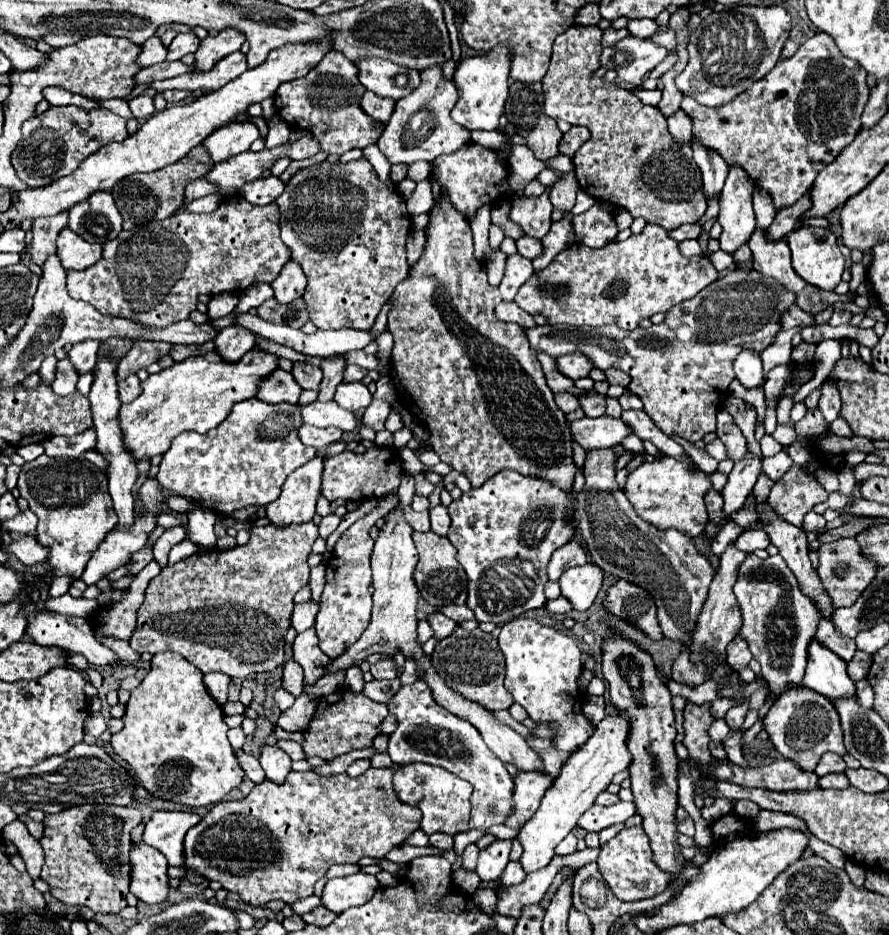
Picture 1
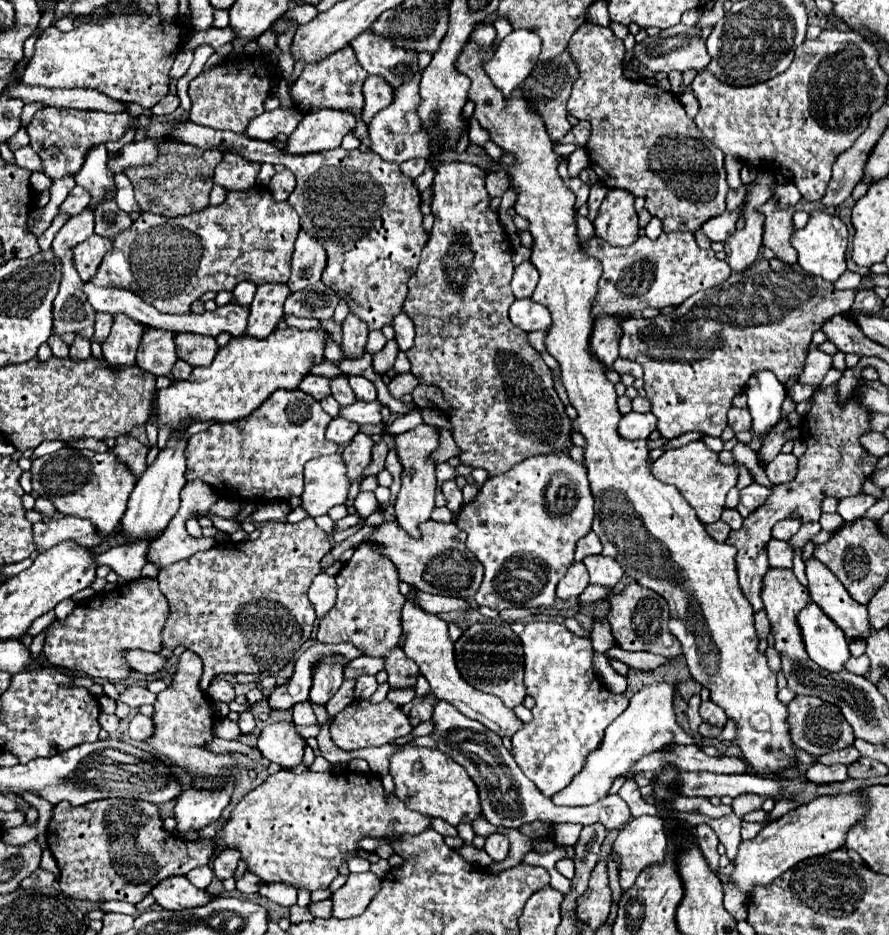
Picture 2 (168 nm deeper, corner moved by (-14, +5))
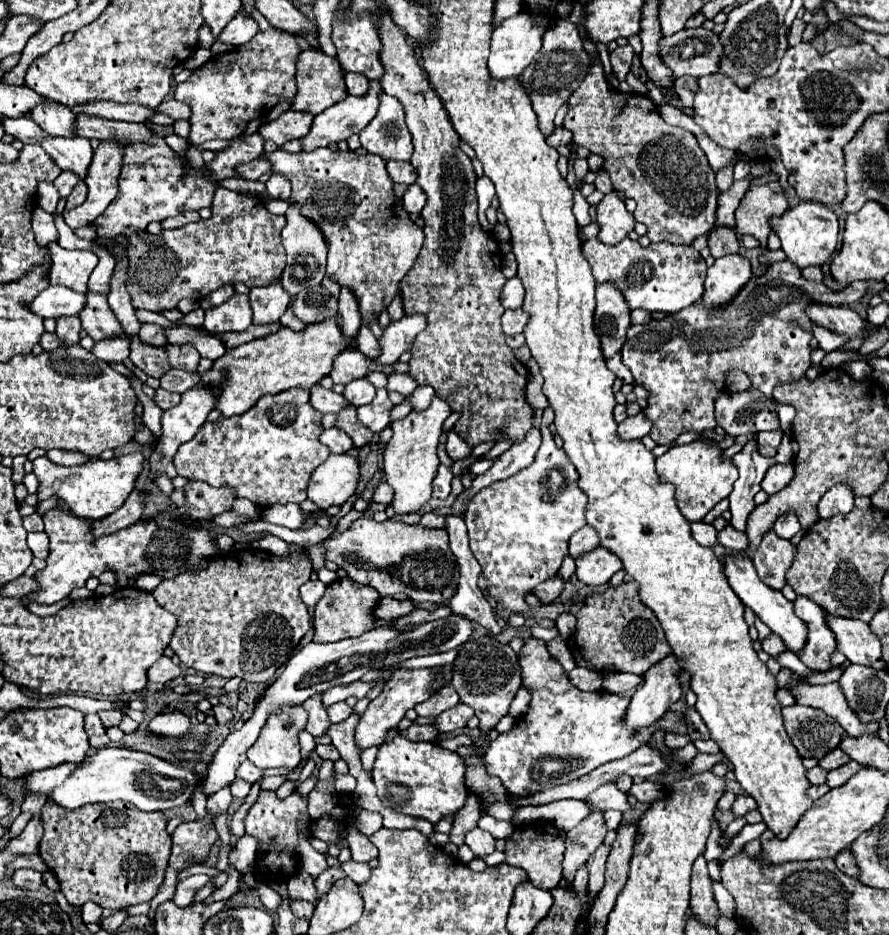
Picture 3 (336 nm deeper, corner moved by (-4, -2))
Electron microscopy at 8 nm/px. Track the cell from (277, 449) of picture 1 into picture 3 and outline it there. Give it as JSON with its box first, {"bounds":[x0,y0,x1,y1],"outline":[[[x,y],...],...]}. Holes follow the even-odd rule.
{"bounds":[175,391,331,507],"outline":[[[281,391],[277,395],[265,395],[243,415],[229,419],[221,417],[215,423],[207,421],[191,441],[179,447],[175,455],[175,467],[181,477],[187,477],[191,481],[205,481],[211,487],[229,487],[237,493],[237,497],[245,497],[261,507],[269,507],[275,503],[301,503],[307,499],[309,475],[331,455],[331,451],[319,443],[321,431],[321,413],[311,407],[309,391]]]}

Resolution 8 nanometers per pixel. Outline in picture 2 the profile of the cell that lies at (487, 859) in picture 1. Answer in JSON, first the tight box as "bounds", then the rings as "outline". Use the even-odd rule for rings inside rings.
{"bounds":[485,834,509,862],"outline":[[[491,834],[487,836],[485,840],[485,852],[495,860],[495,862],[501,862],[507,858],[507,852],[509,852],[509,840],[505,834]]]}

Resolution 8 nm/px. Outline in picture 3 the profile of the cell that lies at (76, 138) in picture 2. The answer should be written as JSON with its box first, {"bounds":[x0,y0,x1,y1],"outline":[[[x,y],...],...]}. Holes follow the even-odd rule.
{"bounds":[29,103,77,135],"outline":[[[57,103],[35,107],[29,117],[49,135],[77,135],[75,133],[75,115]]]}

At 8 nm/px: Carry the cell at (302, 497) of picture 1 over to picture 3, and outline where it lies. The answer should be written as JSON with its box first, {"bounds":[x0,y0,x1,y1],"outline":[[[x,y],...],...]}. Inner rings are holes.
{"bounds":[307,455,359,509],"outline":[[[329,455],[309,479],[307,497],[321,509],[343,505],[359,485],[359,461],[355,455]]]}

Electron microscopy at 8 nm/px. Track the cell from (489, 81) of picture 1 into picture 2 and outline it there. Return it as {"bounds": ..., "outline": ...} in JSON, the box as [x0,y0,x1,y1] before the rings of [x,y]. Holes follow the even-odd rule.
{"bounds":[485,30,541,96],"outline":[[[513,30],[501,40],[495,56],[485,64],[485,72],[493,84],[509,96],[513,88],[531,74],[539,54],[541,38],[535,32]]]}

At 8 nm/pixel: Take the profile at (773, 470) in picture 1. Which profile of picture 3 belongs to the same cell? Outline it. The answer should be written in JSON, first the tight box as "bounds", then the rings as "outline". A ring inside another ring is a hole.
{"bounds":[761,463,793,495],"outline":[[[777,463],[777,465],[769,467],[769,471],[765,473],[765,479],[763,479],[761,487],[763,487],[765,493],[773,495],[773,493],[781,491],[783,487],[787,487],[791,479],[793,479],[793,463],[789,463],[789,465]]]}

